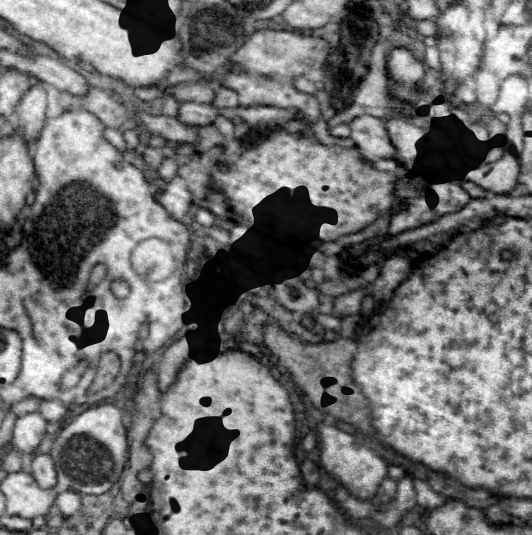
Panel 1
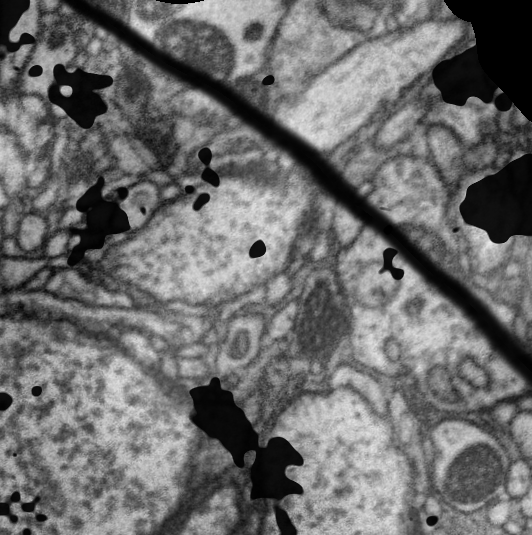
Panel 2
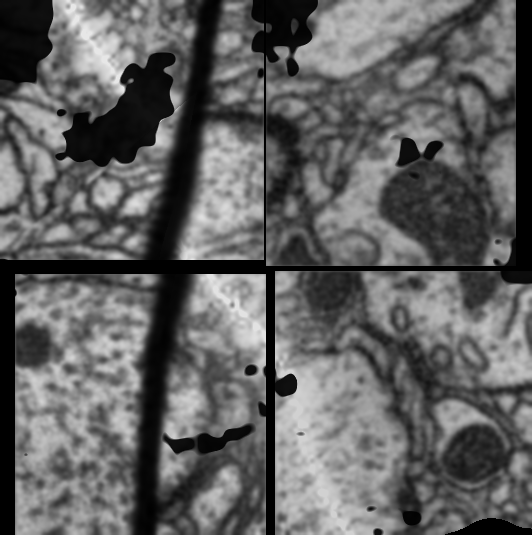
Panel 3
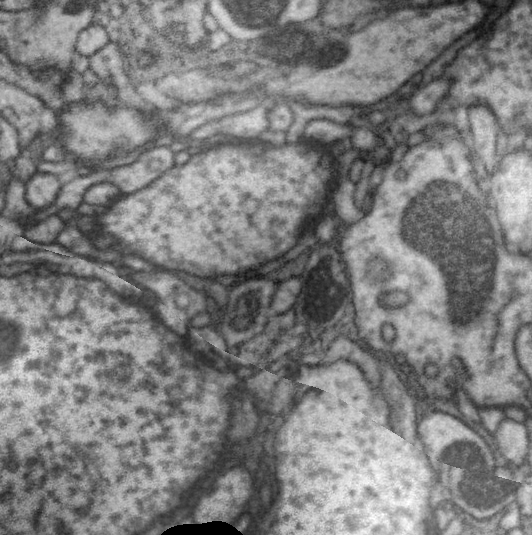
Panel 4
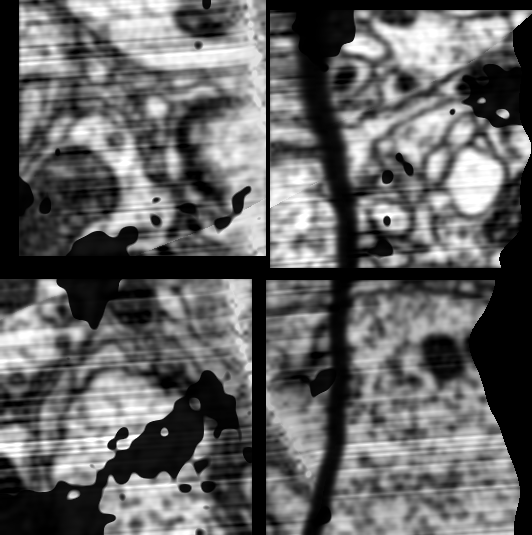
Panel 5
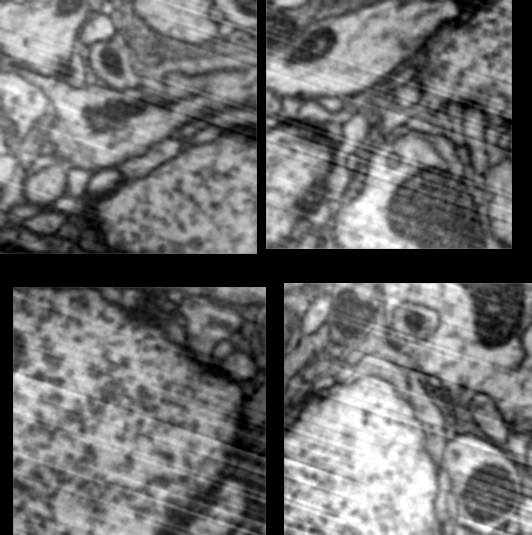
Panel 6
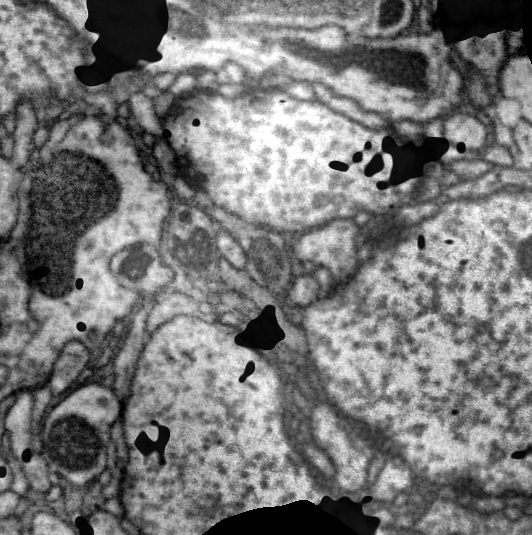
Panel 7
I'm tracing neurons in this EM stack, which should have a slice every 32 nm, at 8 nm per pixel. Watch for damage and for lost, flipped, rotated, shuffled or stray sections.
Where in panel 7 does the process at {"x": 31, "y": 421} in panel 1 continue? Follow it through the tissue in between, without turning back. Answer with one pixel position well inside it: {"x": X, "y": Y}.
{"x": 17, "y": 421}

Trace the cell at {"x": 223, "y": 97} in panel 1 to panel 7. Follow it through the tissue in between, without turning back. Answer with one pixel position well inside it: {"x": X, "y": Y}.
{"x": 232, "y": 75}

